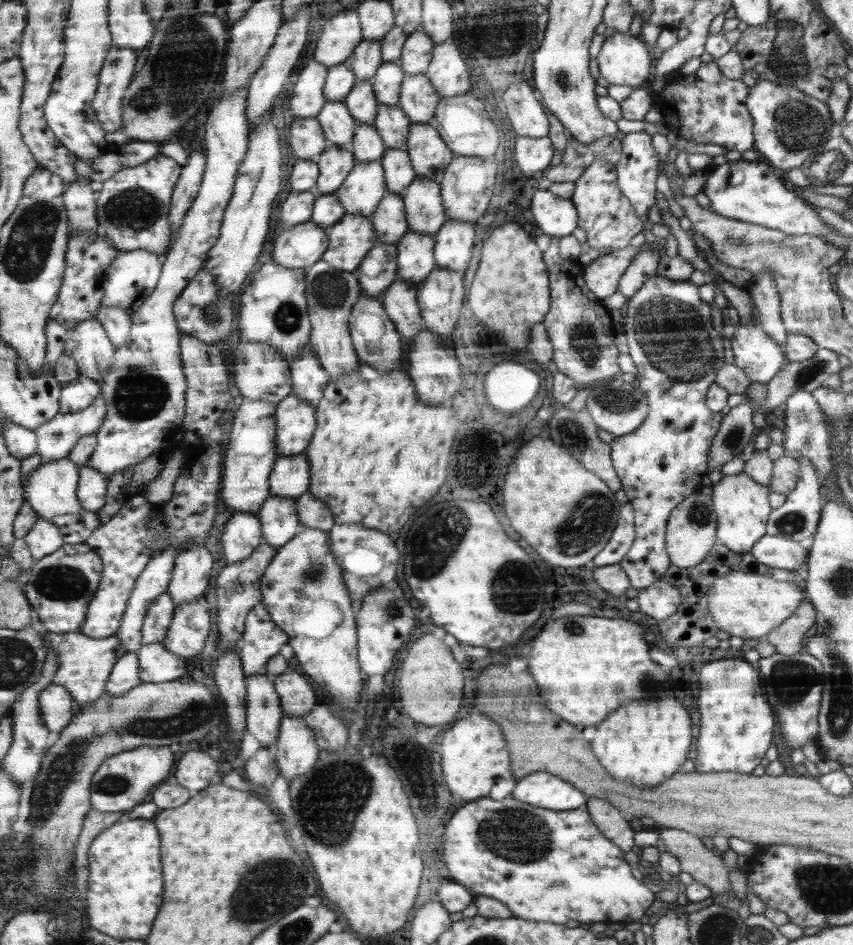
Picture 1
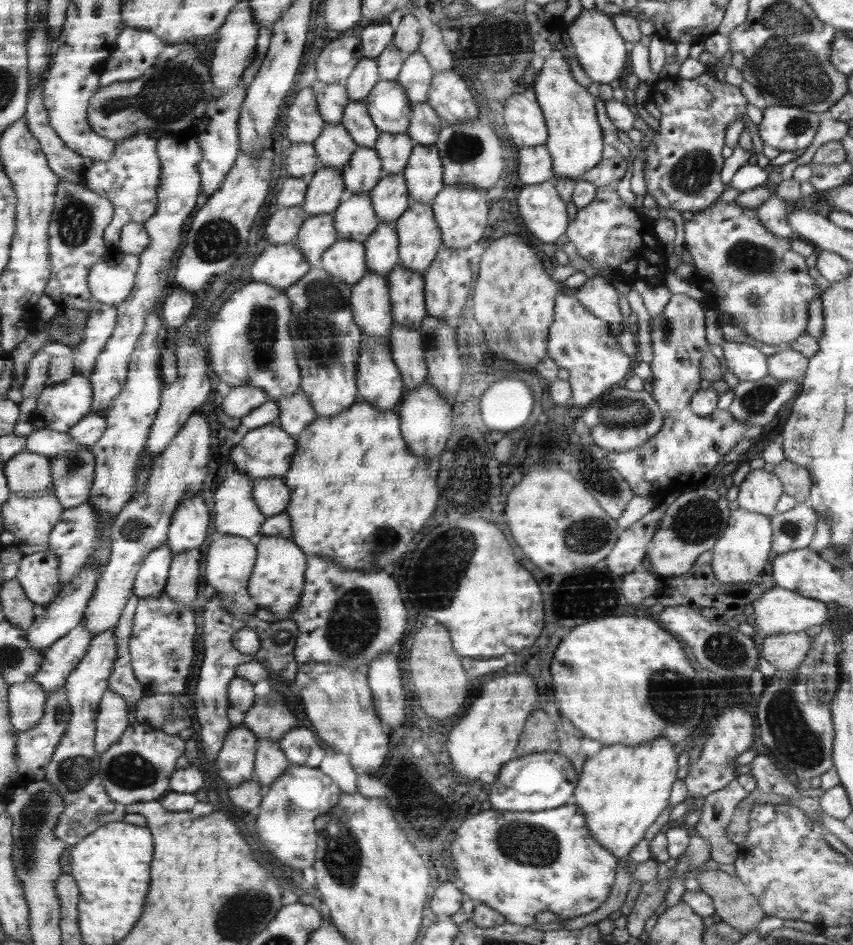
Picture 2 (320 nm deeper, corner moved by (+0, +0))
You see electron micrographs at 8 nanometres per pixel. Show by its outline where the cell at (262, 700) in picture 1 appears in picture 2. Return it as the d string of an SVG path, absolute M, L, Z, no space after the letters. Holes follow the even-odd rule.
M263 738L258 742L253 780L268 789L277 778L283 776L289 767L290 763L285 757L284 751L279 747L278 740Z

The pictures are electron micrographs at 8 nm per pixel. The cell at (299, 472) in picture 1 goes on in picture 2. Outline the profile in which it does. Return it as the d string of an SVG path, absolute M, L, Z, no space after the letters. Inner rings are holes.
M272 476L254 480L254 497L259 509L271 517L285 512L291 496L283 476Z

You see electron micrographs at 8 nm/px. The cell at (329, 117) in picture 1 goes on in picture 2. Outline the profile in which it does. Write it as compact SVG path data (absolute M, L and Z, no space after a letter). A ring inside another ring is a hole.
M326 124L319 138L313 142L323 168L344 167L360 146L351 137L347 127L341 124Z

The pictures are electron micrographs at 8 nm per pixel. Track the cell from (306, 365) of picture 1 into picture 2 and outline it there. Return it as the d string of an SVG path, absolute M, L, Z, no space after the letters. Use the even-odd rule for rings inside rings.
M299 388L290 396L276 399L281 410L278 418L279 425L292 436L298 436L311 422L317 419L317 414L312 408L311 398Z

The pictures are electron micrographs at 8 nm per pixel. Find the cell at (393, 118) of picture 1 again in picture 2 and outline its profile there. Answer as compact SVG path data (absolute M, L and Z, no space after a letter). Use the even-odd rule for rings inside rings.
M380 131L374 148L382 159L382 170L386 175L392 175L406 169L415 145L406 131Z

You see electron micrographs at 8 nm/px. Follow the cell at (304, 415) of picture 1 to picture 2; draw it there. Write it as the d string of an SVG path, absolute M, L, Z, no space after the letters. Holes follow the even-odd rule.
M279 421L272 422L259 429L249 430L242 440L233 446L230 452L235 469L245 472L253 480L272 476L284 476L294 461L298 442L296 436L288 434Z

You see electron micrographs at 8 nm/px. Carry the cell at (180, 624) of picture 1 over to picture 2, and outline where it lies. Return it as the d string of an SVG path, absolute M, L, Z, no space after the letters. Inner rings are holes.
M196 550L184 551L172 557L165 591L179 605L193 605L196 599L200 578L199 562Z

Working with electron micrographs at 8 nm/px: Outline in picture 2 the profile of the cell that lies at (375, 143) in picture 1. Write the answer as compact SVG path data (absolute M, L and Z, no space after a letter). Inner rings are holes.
M360 146L343 167L344 185L349 194L370 194L382 176L382 159L374 147Z

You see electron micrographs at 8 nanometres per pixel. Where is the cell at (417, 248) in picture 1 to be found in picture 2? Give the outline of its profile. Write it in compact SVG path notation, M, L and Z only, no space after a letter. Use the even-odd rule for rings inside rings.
M401 264L391 270L387 281L393 323L420 330L427 317L426 279Z

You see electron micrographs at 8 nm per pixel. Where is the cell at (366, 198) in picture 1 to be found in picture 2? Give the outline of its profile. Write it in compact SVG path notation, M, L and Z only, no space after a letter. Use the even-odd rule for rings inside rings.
M350 194L344 205L340 205L333 213L338 239L364 243L378 225L375 204L372 203L370 194Z

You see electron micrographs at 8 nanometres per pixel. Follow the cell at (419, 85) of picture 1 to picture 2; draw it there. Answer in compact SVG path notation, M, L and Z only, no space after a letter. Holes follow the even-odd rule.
M427 102L414 103L412 106L414 112L411 113L411 124L406 133L410 135L415 146L434 144L442 130L442 120L438 112Z

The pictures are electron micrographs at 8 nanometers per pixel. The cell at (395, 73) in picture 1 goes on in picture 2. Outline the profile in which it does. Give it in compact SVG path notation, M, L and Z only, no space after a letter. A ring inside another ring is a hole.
M396 80L377 82L365 103L379 132L407 132L410 128L414 107L408 98L406 88Z

